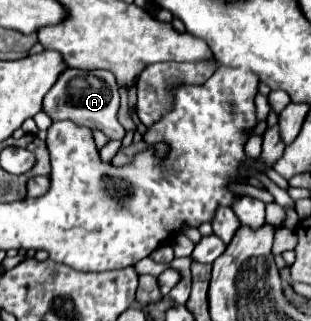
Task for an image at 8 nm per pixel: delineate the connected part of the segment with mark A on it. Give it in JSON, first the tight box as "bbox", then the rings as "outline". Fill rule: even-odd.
{"bbox":[44,68,124,140],"outline":[[[68,68],[62,72],[58,82],[52,86],[52,90],[44,98],[44,112],[56,122],[56,120],[70,120],[78,126],[86,128],[98,128],[102,130],[110,140],[124,138],[124,128],[118,122],[118,110],[120,110],[120,94],[114,74],[106,70],[76,70]]]}

